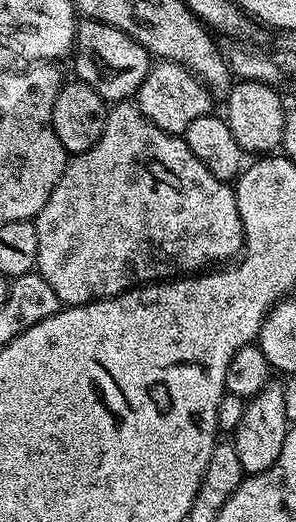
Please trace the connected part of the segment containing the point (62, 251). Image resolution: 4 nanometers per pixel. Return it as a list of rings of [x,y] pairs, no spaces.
[[[133,99],[119,100],[107,111],[100,138],[91,148],[77,153],[67,163],[60,182],[56,182],[52,194],[48,194],[48,202],[44,202],[44,206],[33,221],[36,226],[36,238],[40,238],[36,271],[44,278],[44,282],[48,282],[48,286],[52,286],[52,290],[56,290],[56,298],[60,298],[66,306],[92,304],[95,300],[109,300],[110,297],[118,296],[135,286],[198,274],[211,266],[233,261],[242,251],[242,219],[233,187],[227,181],[216,178],[216,174],[212,174],[208,166],[204,166],[204,162],[200,162],[196,154],[192,154],[192,150],[188,150],[182,136],[168,134],[152,122],[148,122],[148,118],[144,118],[144,114]]]

